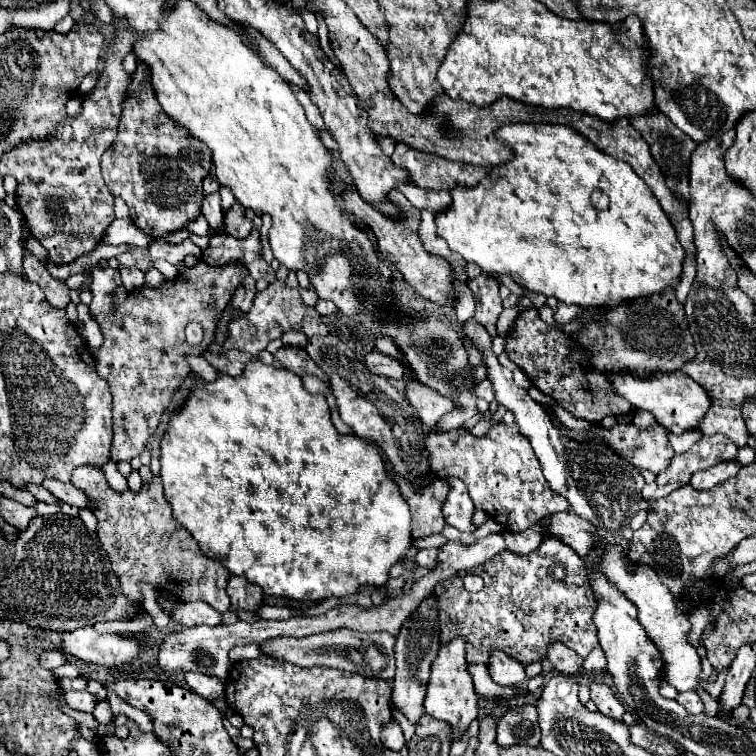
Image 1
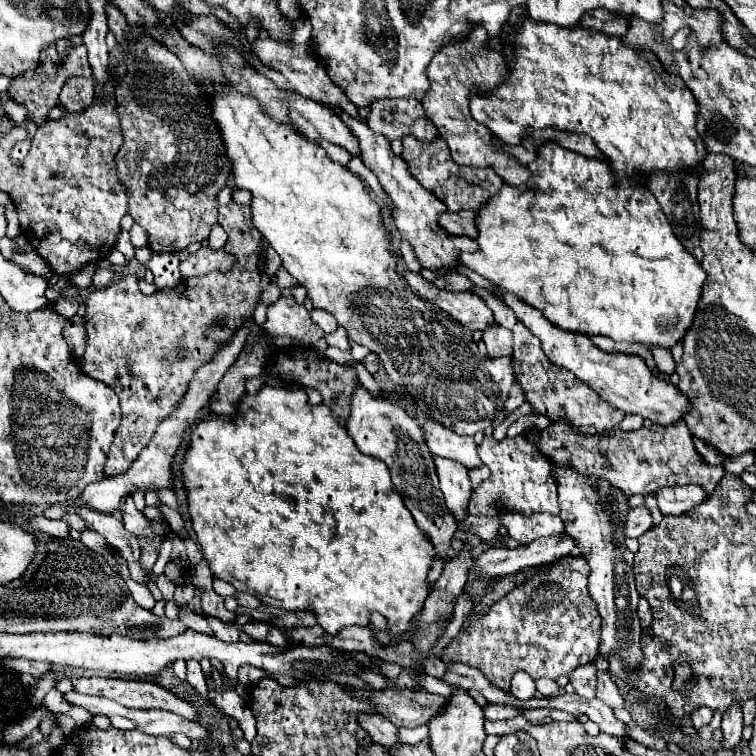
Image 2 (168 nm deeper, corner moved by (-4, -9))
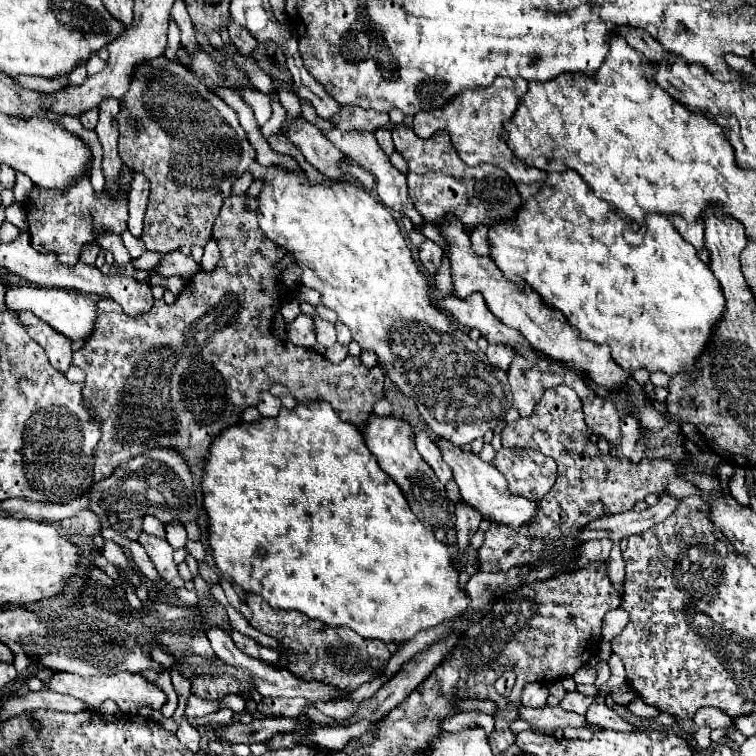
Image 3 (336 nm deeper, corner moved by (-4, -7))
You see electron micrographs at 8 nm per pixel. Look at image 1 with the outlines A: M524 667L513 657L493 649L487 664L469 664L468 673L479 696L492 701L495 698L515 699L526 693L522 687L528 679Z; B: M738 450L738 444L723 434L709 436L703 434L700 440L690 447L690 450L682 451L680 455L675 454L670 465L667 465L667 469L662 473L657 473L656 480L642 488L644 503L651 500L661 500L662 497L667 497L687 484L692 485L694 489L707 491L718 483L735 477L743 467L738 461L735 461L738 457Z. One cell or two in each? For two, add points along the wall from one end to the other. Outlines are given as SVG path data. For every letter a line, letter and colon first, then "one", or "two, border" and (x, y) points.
A: two, border (487, 664), (487, 673), (499, 684), (521, 686)
B: two, border (734, 460), (724, 460), (709, 468), (698, 470), (689, 479), (689, 483)

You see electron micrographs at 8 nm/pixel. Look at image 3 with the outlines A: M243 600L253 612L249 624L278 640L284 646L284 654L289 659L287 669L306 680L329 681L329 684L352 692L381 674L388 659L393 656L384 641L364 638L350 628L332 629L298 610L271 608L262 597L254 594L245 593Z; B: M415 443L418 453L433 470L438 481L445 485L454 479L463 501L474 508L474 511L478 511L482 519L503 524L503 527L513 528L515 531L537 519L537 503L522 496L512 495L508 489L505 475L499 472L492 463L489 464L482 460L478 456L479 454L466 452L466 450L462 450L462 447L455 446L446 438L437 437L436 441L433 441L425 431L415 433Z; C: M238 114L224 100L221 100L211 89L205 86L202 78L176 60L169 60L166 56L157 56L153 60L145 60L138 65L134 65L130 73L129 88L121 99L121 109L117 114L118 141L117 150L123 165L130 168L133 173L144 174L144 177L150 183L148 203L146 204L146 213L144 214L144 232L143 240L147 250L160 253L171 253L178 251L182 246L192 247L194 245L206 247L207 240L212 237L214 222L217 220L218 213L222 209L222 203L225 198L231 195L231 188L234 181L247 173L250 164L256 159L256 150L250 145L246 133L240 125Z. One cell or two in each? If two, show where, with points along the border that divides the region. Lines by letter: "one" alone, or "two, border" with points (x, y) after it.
A: one
B: two, border (435, 441), (441, 453), (441, 458), (451, 470), (453, 478)
C: one

